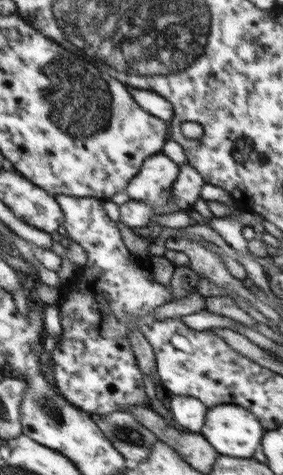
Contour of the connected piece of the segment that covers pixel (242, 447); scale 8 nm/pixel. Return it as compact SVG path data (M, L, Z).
M238 404L217 405L207 410L202 435L220 455L252 457L260 445L264 428L254 414Z

